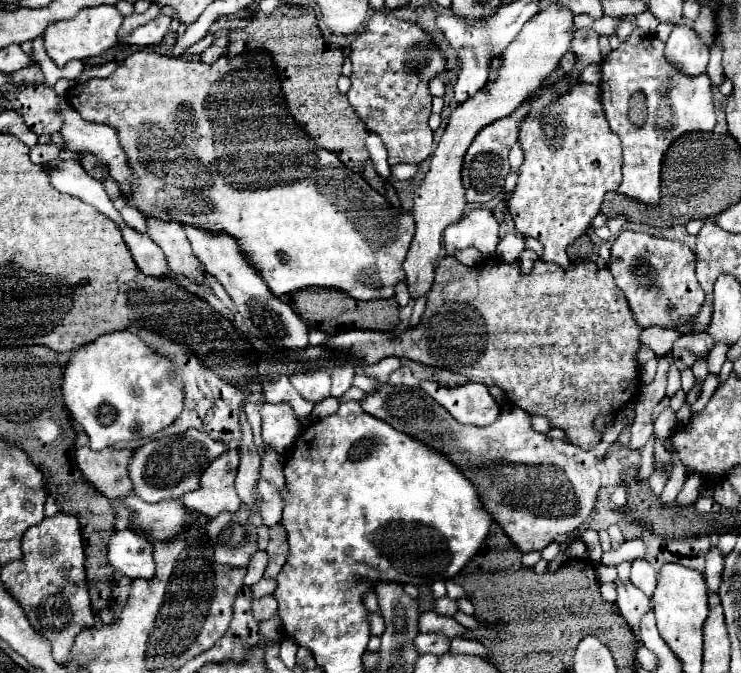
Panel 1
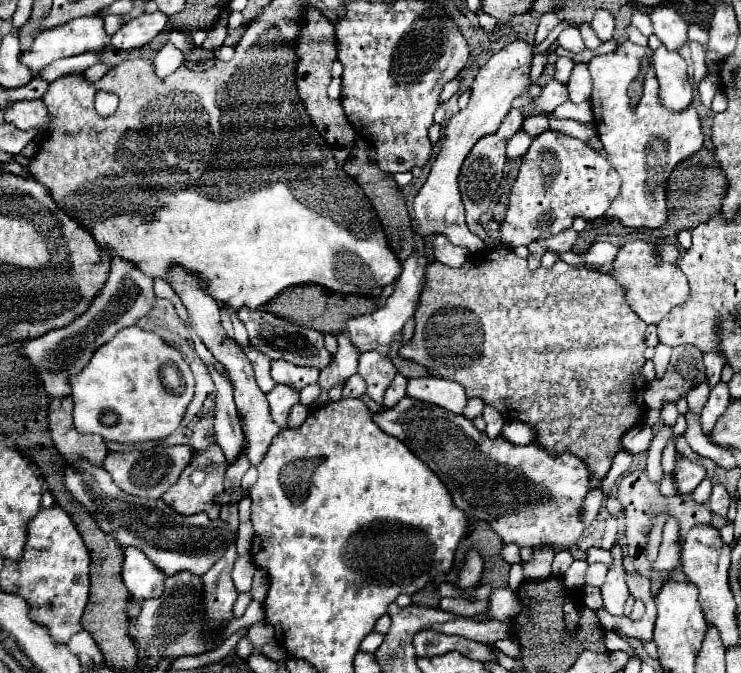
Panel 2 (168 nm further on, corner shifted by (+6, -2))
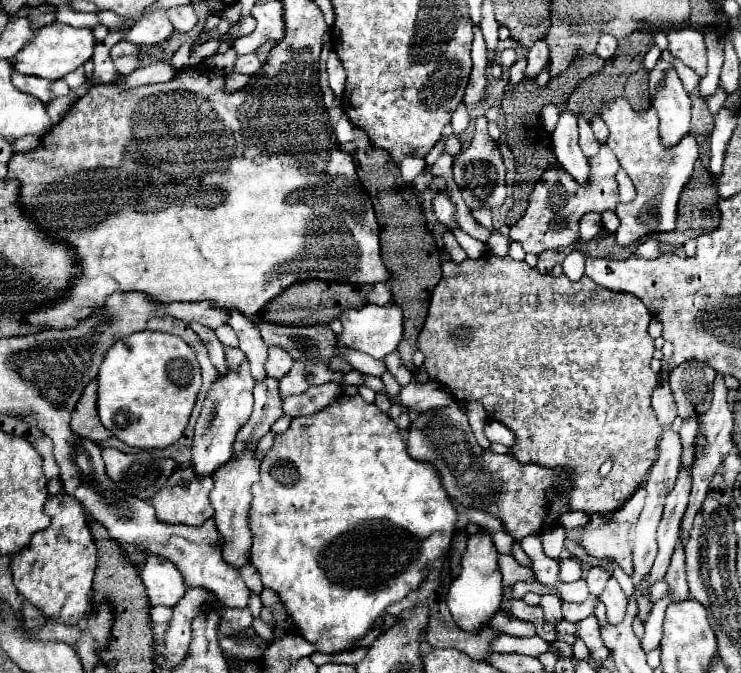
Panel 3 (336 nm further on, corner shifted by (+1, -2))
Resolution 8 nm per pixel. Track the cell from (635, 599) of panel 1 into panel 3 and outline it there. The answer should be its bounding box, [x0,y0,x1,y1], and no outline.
[600,578,628,624]

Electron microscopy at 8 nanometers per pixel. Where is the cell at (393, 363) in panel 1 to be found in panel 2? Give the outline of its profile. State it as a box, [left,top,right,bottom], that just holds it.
[359,352,397,402]

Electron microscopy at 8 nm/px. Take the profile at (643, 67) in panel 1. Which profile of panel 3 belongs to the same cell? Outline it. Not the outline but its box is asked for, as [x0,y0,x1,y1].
[602,96,700,246]

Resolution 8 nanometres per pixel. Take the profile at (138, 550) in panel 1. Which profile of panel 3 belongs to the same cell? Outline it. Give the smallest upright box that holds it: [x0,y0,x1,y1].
[140,554,186,606]

